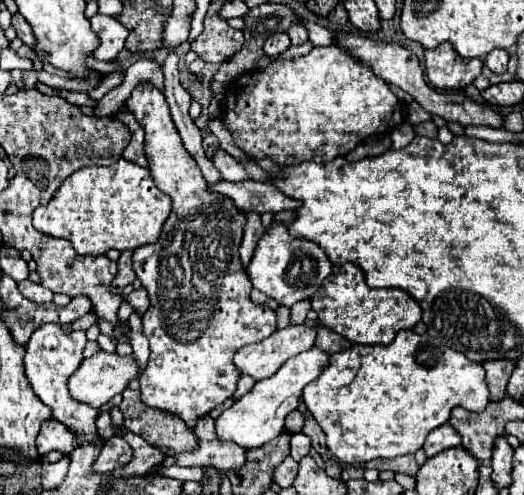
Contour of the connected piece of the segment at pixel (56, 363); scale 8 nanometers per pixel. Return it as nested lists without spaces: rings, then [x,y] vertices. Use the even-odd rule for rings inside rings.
[[[42,324],[30,336],[30,340],[26,344],[26,356],[24,356],[26,378],[32,386],[32,390],[52,410],[52,418],[64,422],[74,434],[78,434],[82,444],[98,440],[98,430],[96,430],[96,424],[94,424],[94,420],[98,416],[98,410],[72,400],[70,394],[68,394],[66,382],[68,382],[70,374],[80,366],[86,342],[88,342],[88,338],[86,338],[84,330],[64,334],[58,324]]]

